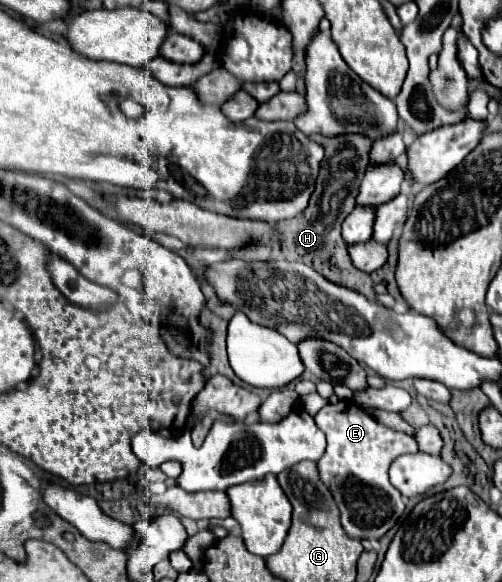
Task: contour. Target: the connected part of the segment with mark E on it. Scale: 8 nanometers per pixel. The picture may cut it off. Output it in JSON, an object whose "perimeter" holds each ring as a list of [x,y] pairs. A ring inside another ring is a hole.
{"perimeter":[[[355,401],[329,403],[315,419],[327,435],[327,449],[319,461],[319,473],[323,483],[333,491],[343,529],[353,539],[381,539],[405,511],[401,493],[389,483],[389,465],[403,453],[417,453],[417,441],[377,423]]]}

